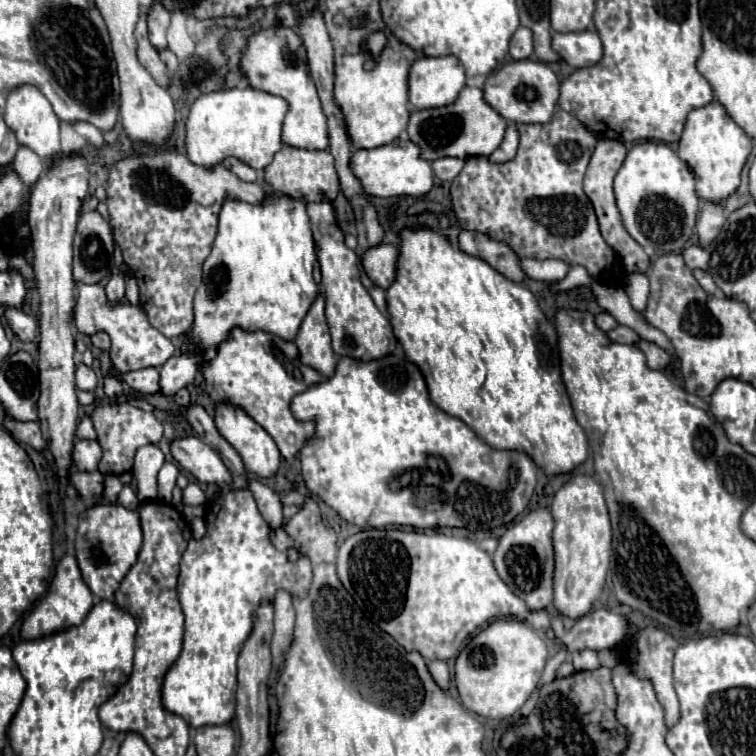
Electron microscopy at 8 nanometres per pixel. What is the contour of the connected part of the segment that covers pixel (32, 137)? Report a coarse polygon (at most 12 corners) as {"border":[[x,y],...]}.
{"border":[[36,87],[8,93],[4,121],[46,161],[60,155],[60,121]]}

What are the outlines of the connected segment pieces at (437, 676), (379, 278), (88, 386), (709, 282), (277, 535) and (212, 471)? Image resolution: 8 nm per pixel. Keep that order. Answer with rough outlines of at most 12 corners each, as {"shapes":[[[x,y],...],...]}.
{"shapes":[[[430,661],[428,671],[442,691],[448,691],[446,661]],[[386,243],[360,255],[374,285],[388,289],[396,273],[398,249]],[[78,365],[76,387],[96,389],[96,375],[90,367]],[[694,269],[696,281],[710,295],[716,293],[716,283],[706,271]],[[272,529],[272,543],[278,549],[292,547],[292,537],[284,529]],[[198,437],[172,441],[172,455],[200,483],[220,489],[232,473]]]}

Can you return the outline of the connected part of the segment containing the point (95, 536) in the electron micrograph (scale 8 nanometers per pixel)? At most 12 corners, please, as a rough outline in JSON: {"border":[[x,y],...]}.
{"border":[[138,509],[80,513],[76,559],[100,599],[114,597],[142,547]]}

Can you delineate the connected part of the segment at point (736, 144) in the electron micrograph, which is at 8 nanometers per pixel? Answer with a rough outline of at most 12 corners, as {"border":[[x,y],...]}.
{"border":[[714,101],[688,115],[678,157],[696,195],[724,203],[750,137]]}

